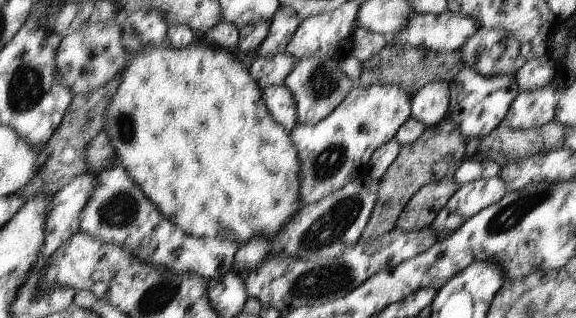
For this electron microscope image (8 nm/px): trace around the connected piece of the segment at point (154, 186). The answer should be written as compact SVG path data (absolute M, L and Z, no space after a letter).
M199 38L197 41L193 42L192 45L188 47L182 47L182 49L176 49L175 46L168 47L168 43L165 42L166 47L150 47L150 49L144 49L136 55L128 57L128 61L124 65L123 72L119 74L120 76L120 85L116 89L116 93L112 95L110 103L106 105L104 109L104 128L103 130L108 133L108 137L111 139L112 146L115 147L116 154L118 155L118 161L126 168L127 174L130 175L132 181L140 187L140 190L146 195L148 199L156 207L158 207L160 214L163 217L170 219L175 223L179 229L182 229L184 233L190 235L191 237L218 237L218 239L230 239L230 241L236 241L239 245L248 244L248 241L252 240L252 237L266 237L266 239L272 240L272 237L277 237L284 230L284 225L288 224L288 221L292 220L292 217L296 216L296 213L299 213L300 207L300 169L302 168L302 159L299 158L299 151L296 149L296 145L292 142L290 133L282 125L279 125L278 122L272 118L272 115L268 112L267 105L263 101L263 90L251 77L250 71L242 64L240 61L237 61L232 55L232 51L221 49L220 47L207 44L202 42Z

